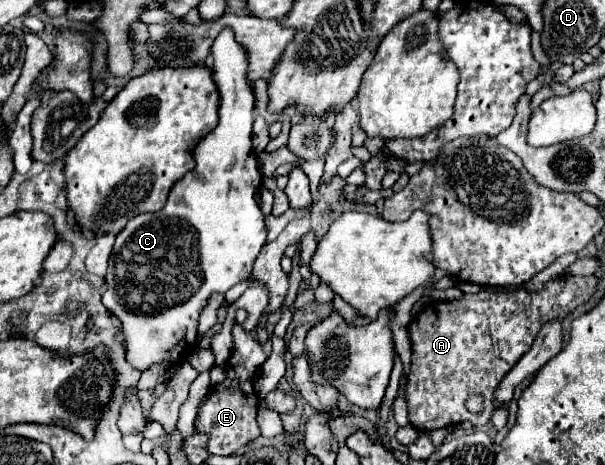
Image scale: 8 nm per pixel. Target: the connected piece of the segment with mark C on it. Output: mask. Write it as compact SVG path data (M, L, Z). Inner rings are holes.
M224 28L212 44L214 56L214 80L220 92L220 122L206 134L194 148L196 168L188 172L168 194L162 210L138 214L116 236L108 272L106 292L102 296L104 306L116 314L122 322L122 334L126 340L128 362L146 370L154 362L180 364L196 346L196 328L200 310L206 306L212 292L226 292L240 280L246 280L252 272L254 260L266 242L264 214L258 208L256 192L262 184L262 172L258 158L252 150L252 124L254 124L254 92L248 80L248 54L236 42L232 28Z

